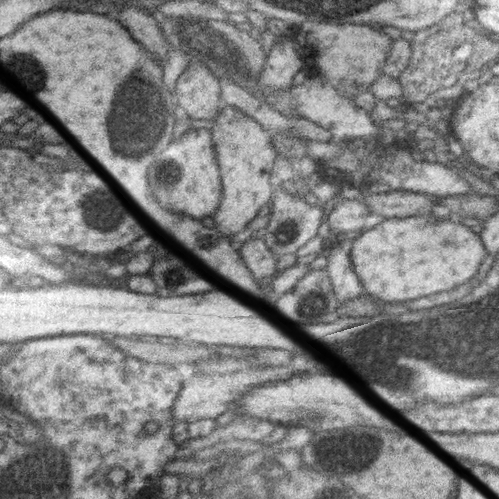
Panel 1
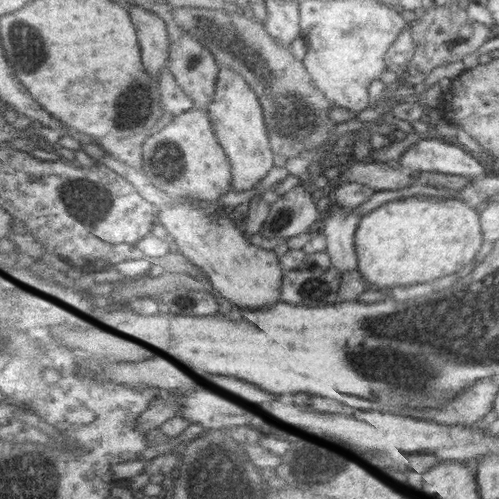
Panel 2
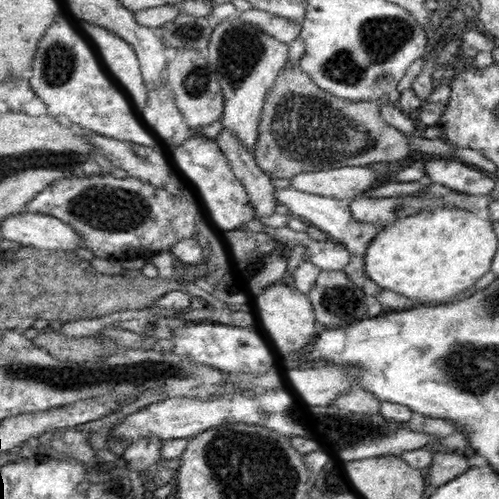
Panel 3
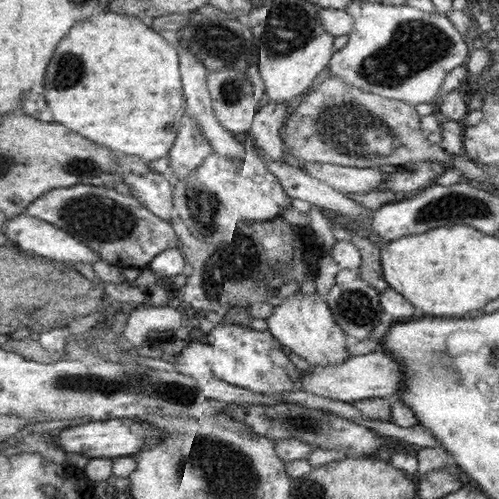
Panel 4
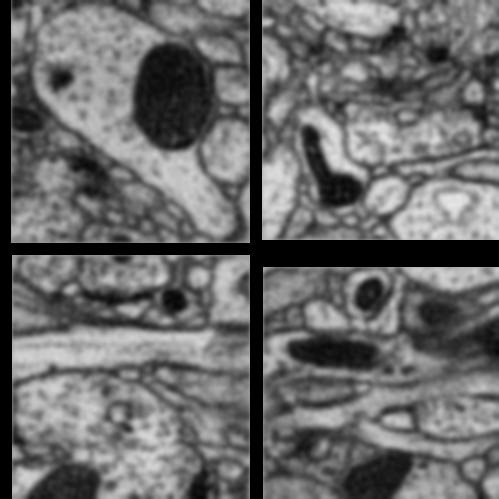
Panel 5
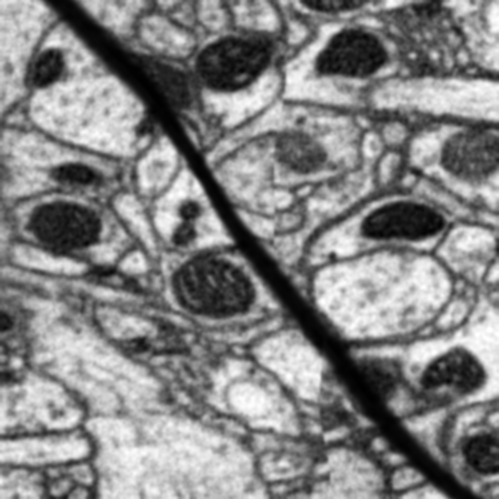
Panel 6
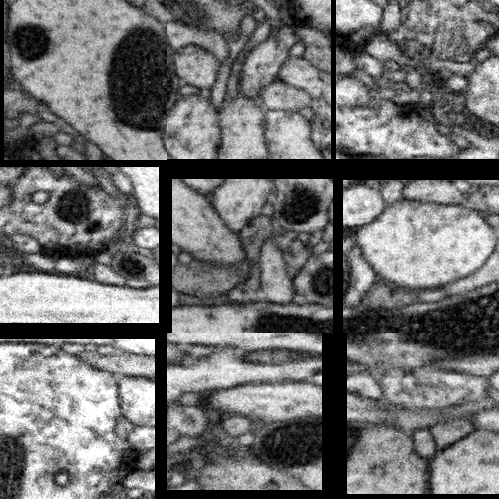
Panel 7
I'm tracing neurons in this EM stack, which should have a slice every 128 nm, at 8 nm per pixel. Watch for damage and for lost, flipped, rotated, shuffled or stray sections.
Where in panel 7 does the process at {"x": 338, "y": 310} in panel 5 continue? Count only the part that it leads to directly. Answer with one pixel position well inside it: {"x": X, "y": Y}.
{"x": 280, "y": 289}

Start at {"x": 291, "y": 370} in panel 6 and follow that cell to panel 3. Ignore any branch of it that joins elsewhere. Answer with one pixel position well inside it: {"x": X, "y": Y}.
{"x": 281, "y": 323}

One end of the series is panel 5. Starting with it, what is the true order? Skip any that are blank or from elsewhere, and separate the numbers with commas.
5, 7, 1, 2, 3, 4, 6

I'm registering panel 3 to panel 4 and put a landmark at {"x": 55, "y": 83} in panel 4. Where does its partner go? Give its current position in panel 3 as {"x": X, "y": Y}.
{"x": 48, "y": 77}

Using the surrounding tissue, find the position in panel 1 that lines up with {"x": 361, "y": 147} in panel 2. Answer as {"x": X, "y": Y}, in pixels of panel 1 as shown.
{"x": 358, "y": 170}

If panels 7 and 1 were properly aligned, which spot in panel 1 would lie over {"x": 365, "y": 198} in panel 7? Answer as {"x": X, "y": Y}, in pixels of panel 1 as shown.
{"x": 356, "y": 209}

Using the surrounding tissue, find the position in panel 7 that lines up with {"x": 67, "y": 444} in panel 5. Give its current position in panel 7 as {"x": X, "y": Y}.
{"x": 2, "y": 413}

